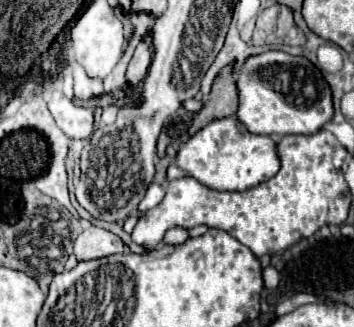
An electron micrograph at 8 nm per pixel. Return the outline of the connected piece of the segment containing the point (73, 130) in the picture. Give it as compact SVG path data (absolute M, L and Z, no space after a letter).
M54 90L48 98L50 114L54 116L58 128L72 140L86 140L94 132L94 112L84 106L70 102L60 90Z

